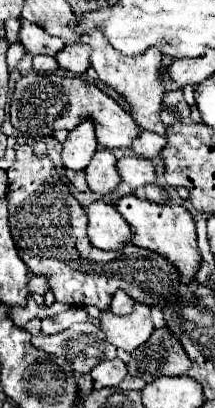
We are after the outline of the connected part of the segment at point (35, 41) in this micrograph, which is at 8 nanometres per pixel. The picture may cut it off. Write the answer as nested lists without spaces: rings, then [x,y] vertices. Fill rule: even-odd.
[[[23,19],[19,29],[19,41],[25,45],[25,51],[29,55],[55,55],[65,45],[61,39],[45,33],[39,25],[25,23]]]

